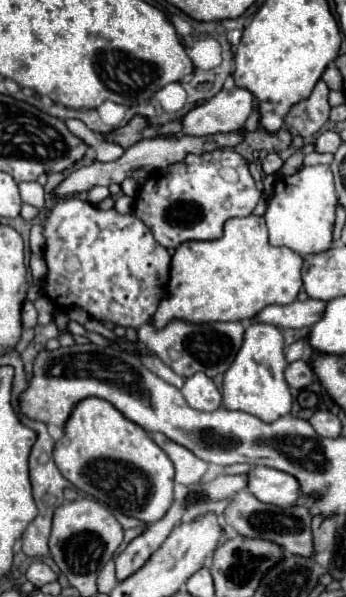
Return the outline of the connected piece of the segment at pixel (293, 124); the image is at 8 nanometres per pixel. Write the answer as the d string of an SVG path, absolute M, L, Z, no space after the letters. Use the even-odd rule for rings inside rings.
M318 81L312 95L290 109L286 117L286 125L292 135L296 131L296 135L300 137L310 137L328 121L328 115L330 115L328 85L324 81Z

